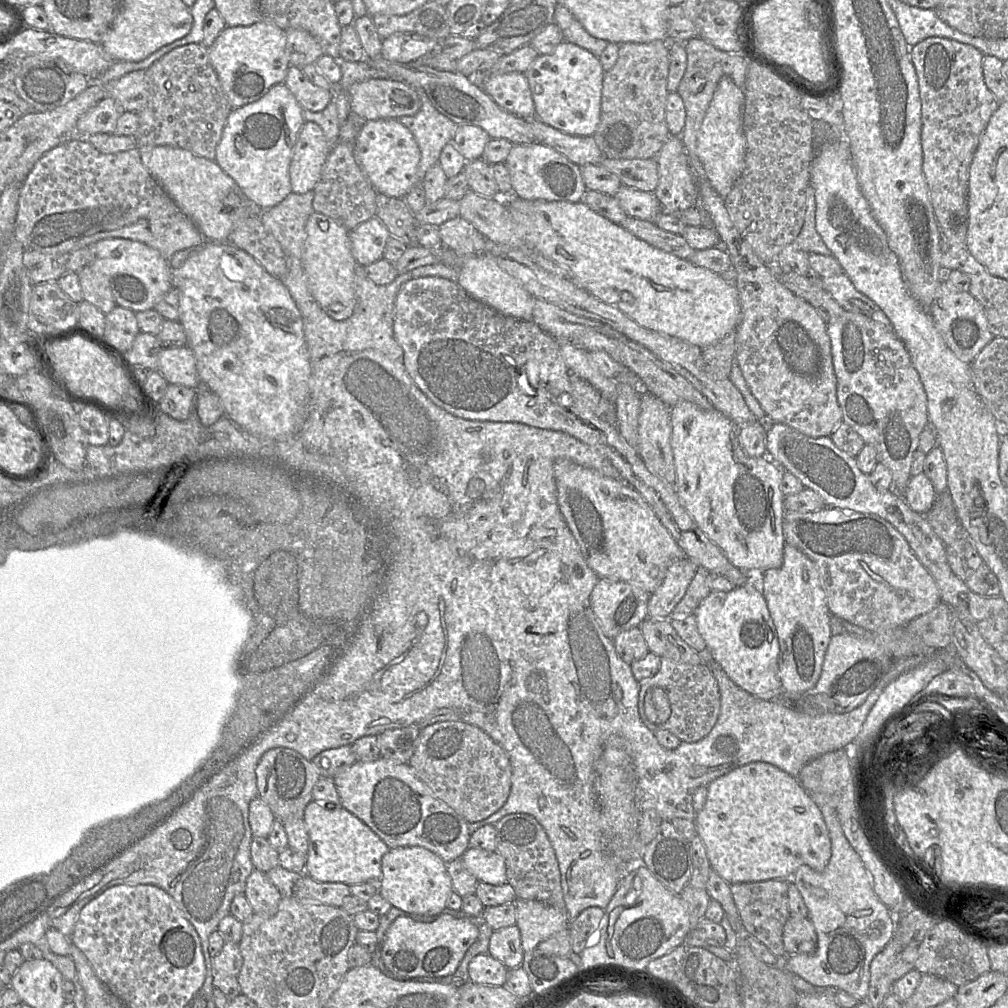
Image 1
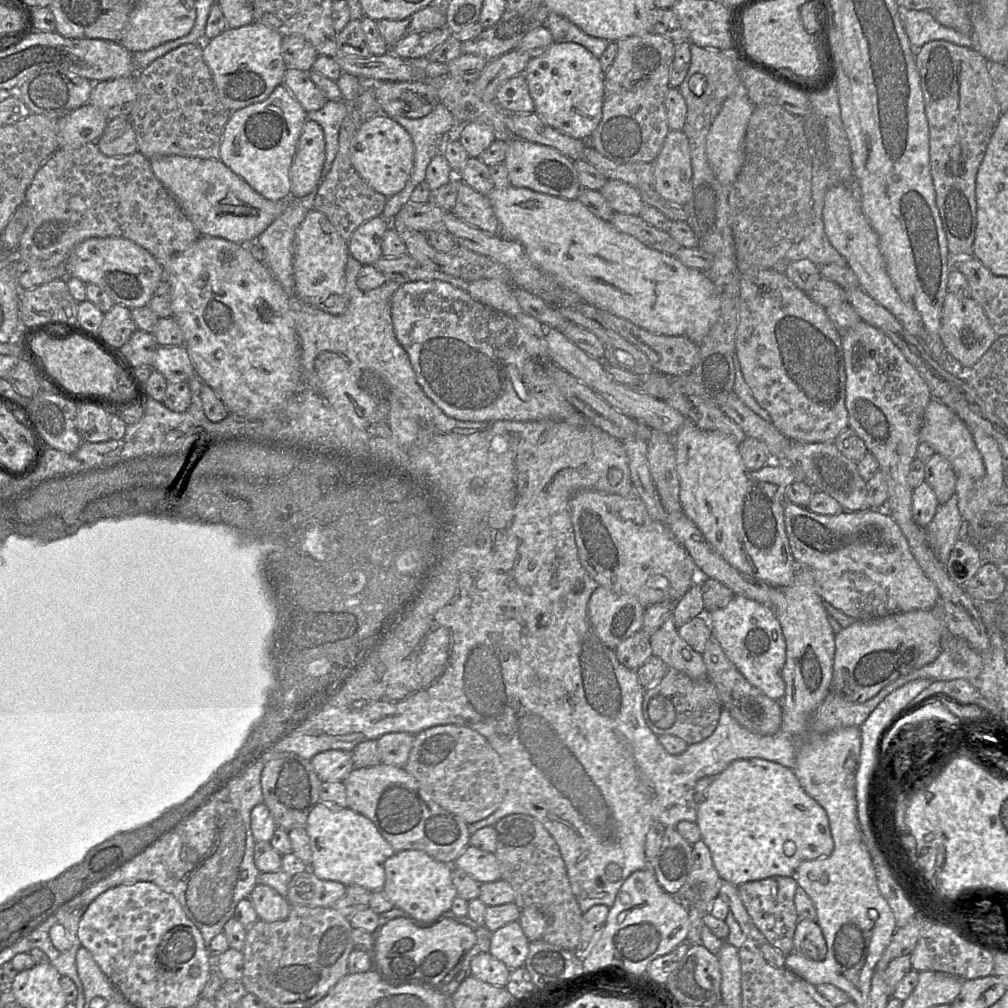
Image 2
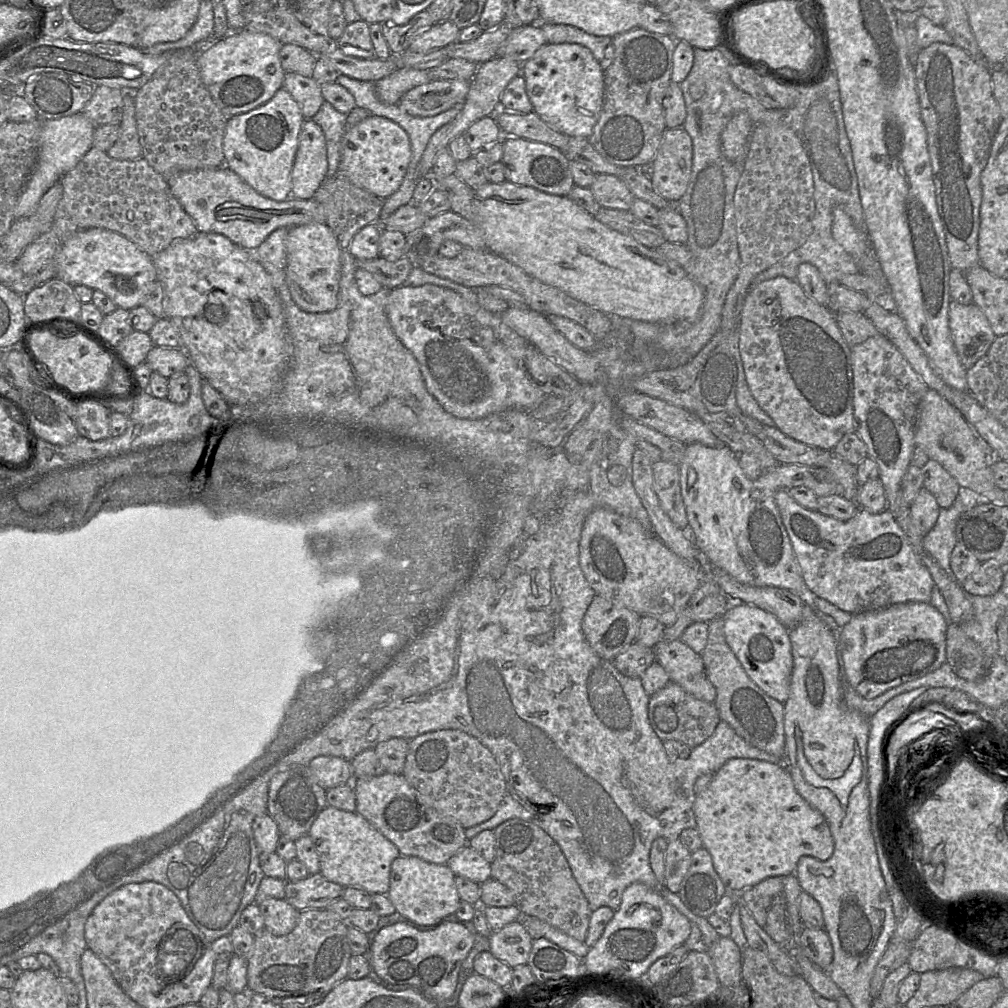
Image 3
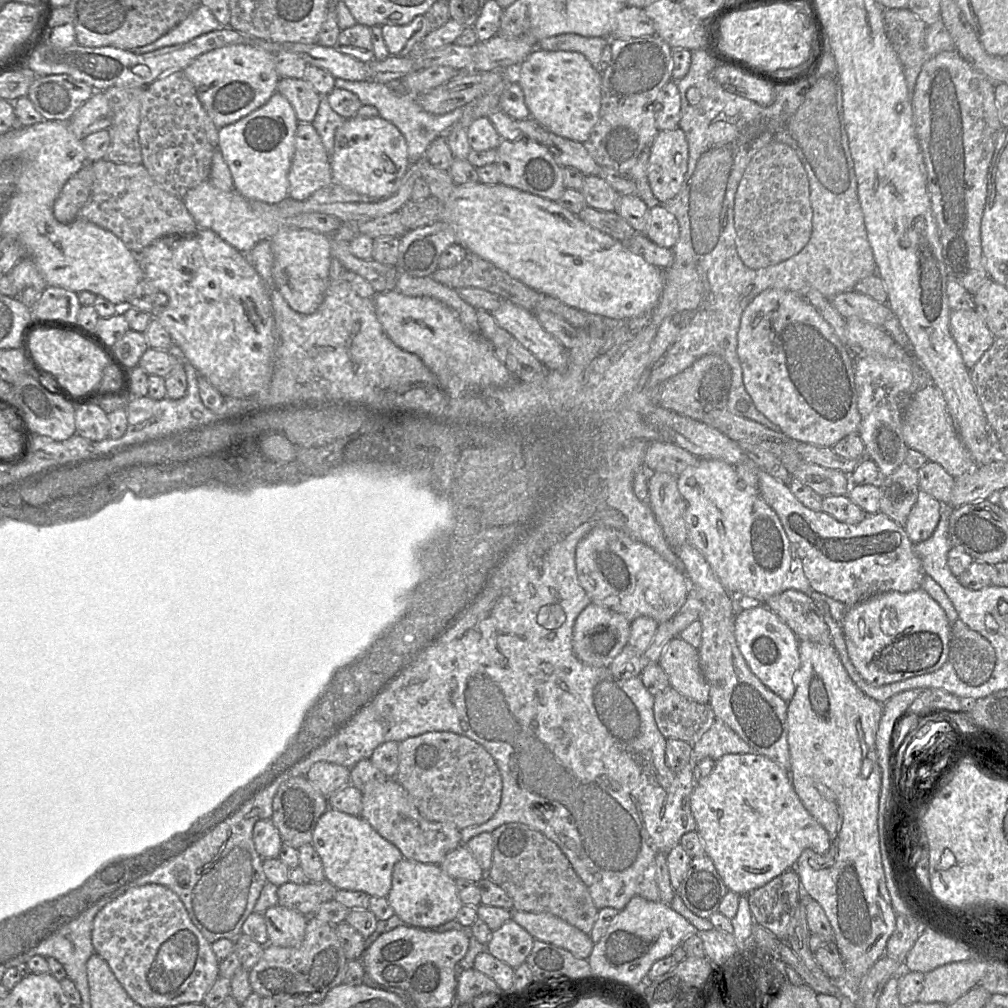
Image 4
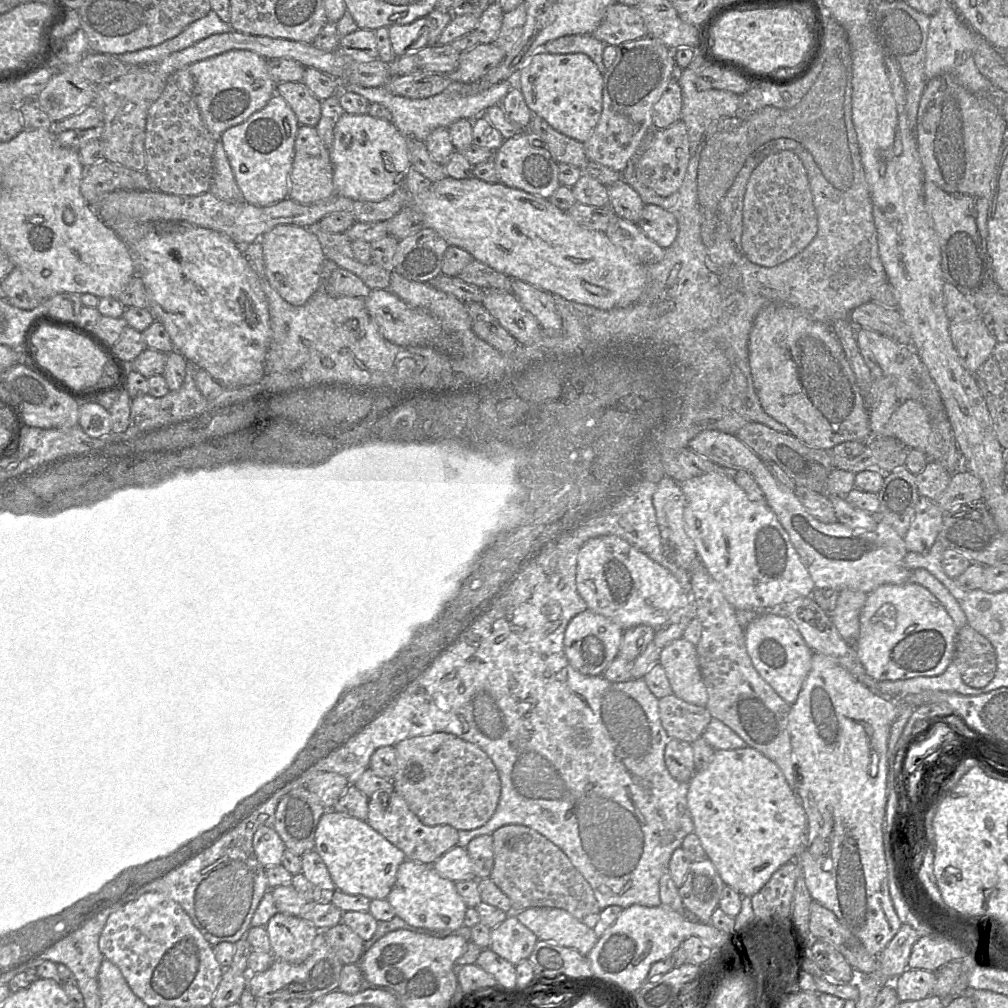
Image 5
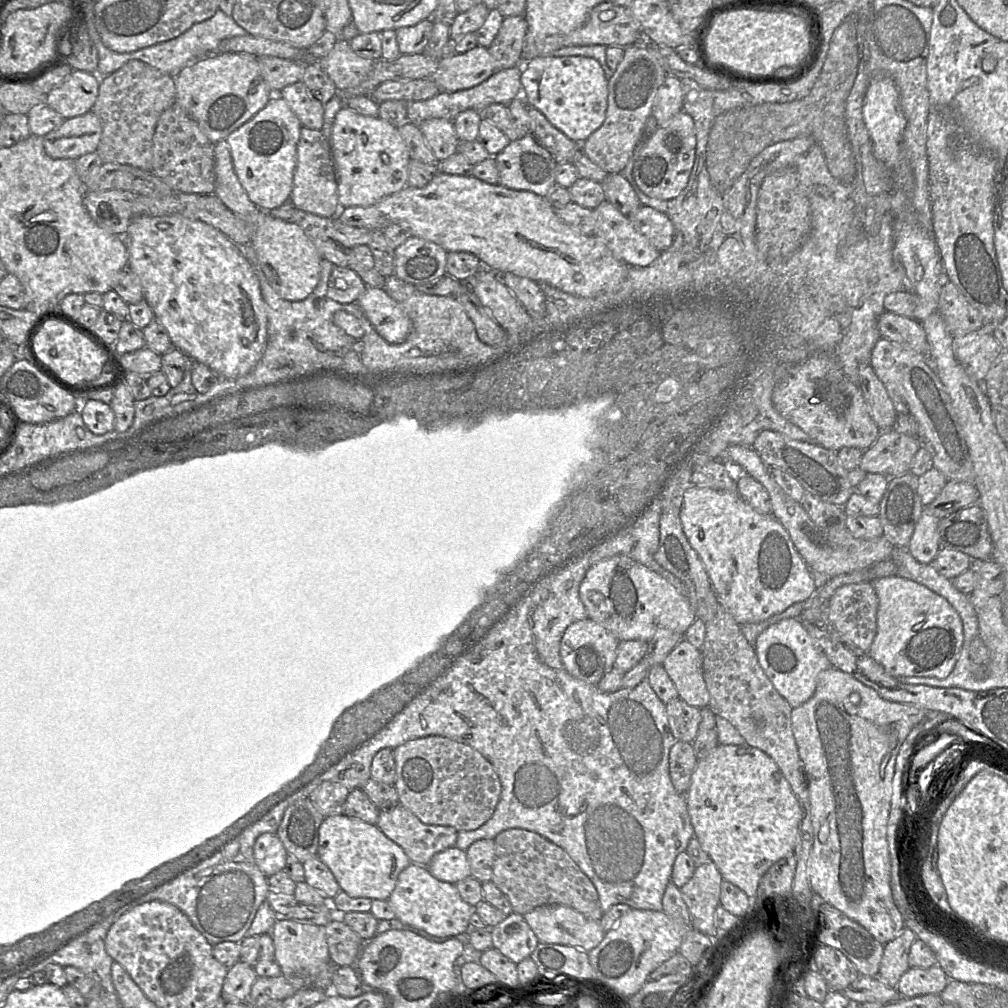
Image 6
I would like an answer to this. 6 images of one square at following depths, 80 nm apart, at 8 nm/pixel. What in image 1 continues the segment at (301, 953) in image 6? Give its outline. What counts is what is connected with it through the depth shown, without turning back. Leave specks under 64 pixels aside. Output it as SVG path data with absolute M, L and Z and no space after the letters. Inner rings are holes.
M254 868L246 880L243 892L254 913L273 916L278 911L282 896L267 874Z

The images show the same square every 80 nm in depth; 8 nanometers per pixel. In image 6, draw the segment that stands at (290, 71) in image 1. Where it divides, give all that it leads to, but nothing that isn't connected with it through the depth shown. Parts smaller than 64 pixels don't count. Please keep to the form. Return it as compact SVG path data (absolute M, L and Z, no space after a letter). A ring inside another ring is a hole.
M303 81L284 87L278 94L290 106L302 126L321 130L324 121L324 104L314 98Z

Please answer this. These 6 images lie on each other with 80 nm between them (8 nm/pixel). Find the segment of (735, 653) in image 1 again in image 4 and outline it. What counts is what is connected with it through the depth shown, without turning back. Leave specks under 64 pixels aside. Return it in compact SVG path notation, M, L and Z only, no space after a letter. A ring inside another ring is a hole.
M764 605L744 609L735 617L738 648L752 673L787 704L793 699L793 676L800 667L799 639L780 618Z

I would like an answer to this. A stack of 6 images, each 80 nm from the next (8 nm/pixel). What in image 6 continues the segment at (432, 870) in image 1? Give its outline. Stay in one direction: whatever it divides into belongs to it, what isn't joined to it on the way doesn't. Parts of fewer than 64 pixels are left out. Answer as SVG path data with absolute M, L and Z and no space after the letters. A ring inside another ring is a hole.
M411 863L406 868L404 868L399 873L395 888L387 901L393 910L395 917L401 922L424 930L427 933L437 937L458 935L465 931L469 931L469 929L477 929L469 928L469 919L474 912L474 907L461 898L455 884L436 879L430 873L428 867L424 865Z

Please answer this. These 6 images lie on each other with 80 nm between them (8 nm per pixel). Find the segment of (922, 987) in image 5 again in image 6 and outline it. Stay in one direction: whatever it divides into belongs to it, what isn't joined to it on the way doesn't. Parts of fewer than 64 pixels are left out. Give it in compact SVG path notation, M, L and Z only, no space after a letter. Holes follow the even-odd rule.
M937 964L929 968L910 967L899 979L896 989L902 997L940 994L949 979Z

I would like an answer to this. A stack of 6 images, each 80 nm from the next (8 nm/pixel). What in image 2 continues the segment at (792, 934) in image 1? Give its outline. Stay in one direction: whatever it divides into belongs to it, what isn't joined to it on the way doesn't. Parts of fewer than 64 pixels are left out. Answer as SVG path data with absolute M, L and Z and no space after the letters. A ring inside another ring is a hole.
M800 919L797 923L792 952L812 960L821 961L827 953L827 945L822 930L816 921Z

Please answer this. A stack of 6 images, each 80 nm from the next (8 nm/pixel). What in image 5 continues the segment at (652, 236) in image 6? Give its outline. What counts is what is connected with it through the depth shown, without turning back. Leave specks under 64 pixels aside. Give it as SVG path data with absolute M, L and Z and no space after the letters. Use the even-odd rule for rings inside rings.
M656 205L644 206L637 225L649 239L663 249L670 247L678 234L675 216Z

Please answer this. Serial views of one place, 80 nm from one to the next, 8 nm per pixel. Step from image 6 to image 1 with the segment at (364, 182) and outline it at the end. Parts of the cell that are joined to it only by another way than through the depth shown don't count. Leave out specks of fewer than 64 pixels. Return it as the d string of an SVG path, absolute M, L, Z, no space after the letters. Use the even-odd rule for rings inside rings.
M397 118L365 121L354 142L354 154L364 175L377 193L405 198L419 183L420 149L411 131Z

